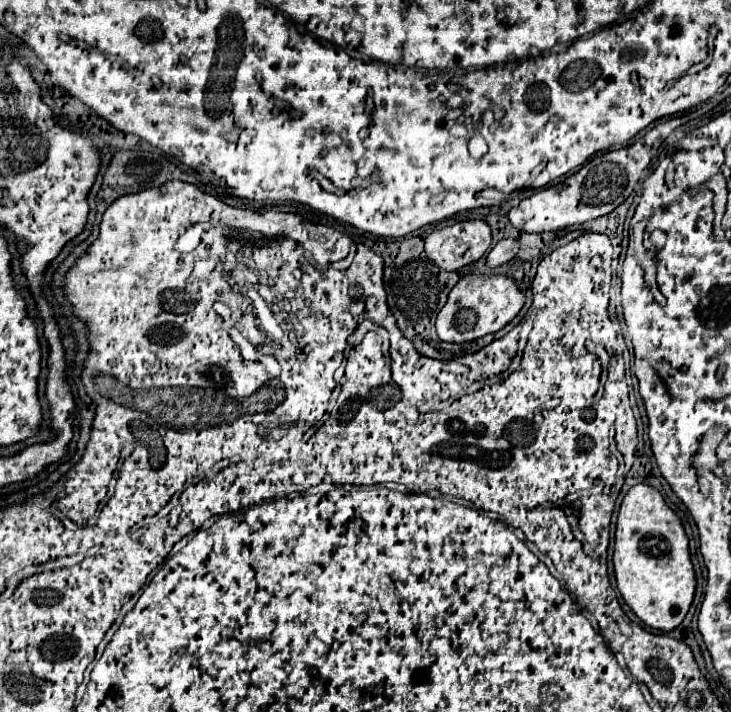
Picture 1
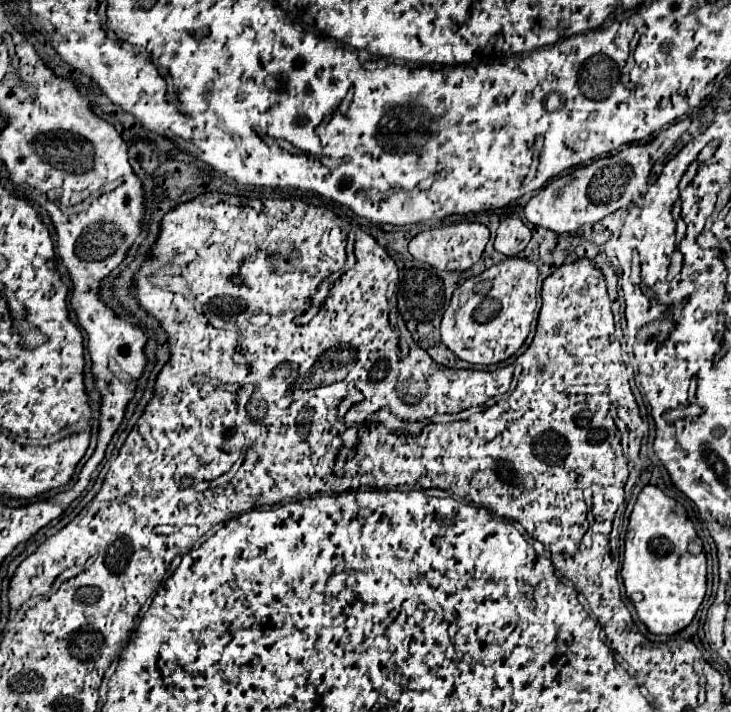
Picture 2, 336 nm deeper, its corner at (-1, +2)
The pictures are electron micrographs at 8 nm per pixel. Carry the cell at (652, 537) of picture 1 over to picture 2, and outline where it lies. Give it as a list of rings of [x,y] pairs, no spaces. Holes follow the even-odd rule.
[[[646,486],[634,504],[634,510],[628,520],[628,532],[624,538],[624,562],[622,562],[622,580],[626,594],[634,604],[638,618],[646,624],[652,634],[672,636],[684,630],[696,616],[702,598],[706,594],[706,556],[702,542],[694,530],[694,524],[676,512],[676,500],[666,496],[656,486]]]

